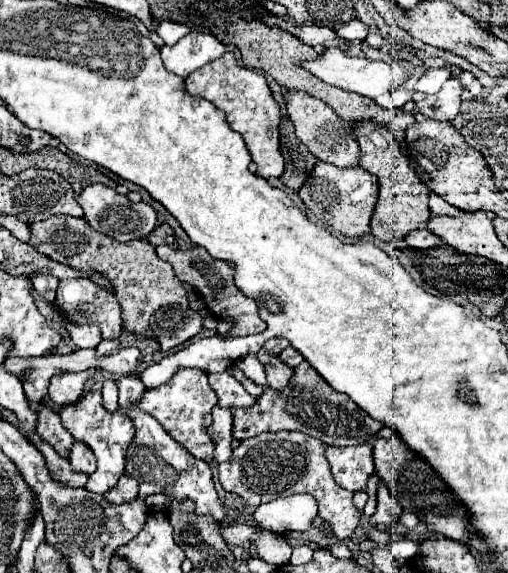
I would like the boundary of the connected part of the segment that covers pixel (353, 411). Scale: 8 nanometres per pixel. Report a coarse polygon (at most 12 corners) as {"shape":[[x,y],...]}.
{"shape":[[307,360],[233,410],[235,440],[299,430],[357,446],[377,422]]}

